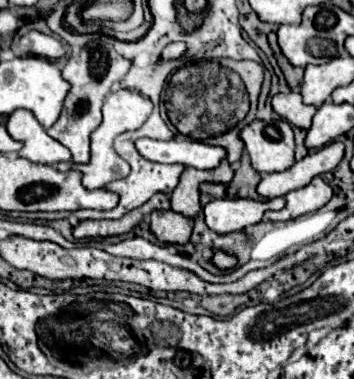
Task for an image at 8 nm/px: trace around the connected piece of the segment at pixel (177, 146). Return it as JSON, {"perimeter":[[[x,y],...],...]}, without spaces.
{"perimeter":[[[138,139],[136,149],[148,159],[156,163],[182,163],[194,169],[214,169],[226,157],[222,147],[214,147],[208,143],[192,141],[192,139]]]}

